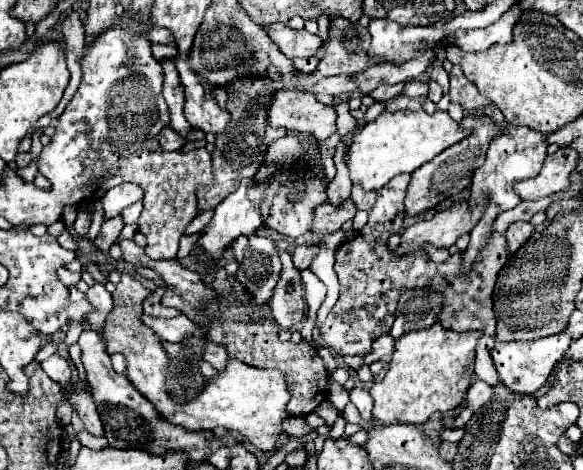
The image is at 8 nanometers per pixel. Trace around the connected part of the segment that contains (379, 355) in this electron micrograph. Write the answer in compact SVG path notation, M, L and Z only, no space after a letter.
M381 335L381 337L375 341L375 345L373 345L373 353L363 358L364 364L371 365L371 363L375 363L377 359L383 359L383 357L391 355L393 351L395 351L395 339L393 339L391 335Z

